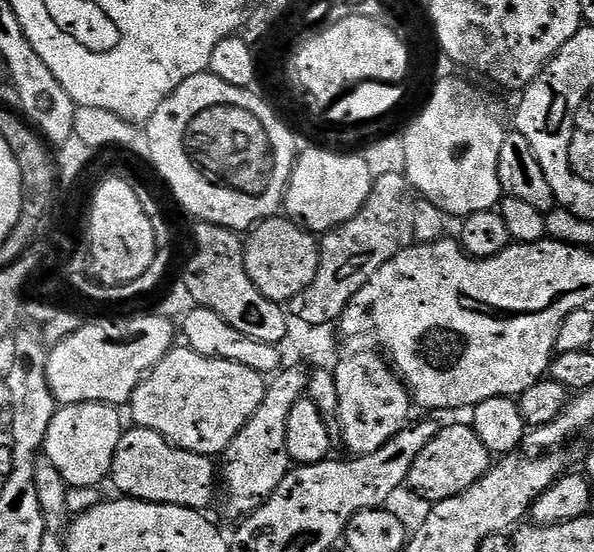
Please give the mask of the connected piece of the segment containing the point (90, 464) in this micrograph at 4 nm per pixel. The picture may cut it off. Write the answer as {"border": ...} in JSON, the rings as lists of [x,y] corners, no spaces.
{"border":[[[99,402],[82,404],[62,404],[57,409],[55,418],[51,418],[51,427],[47,430],[44,459],[59,470],[70,488],[96,489],[110,479],[115,462],[115,450],[123,431],[121,416],[116,407]]]}

